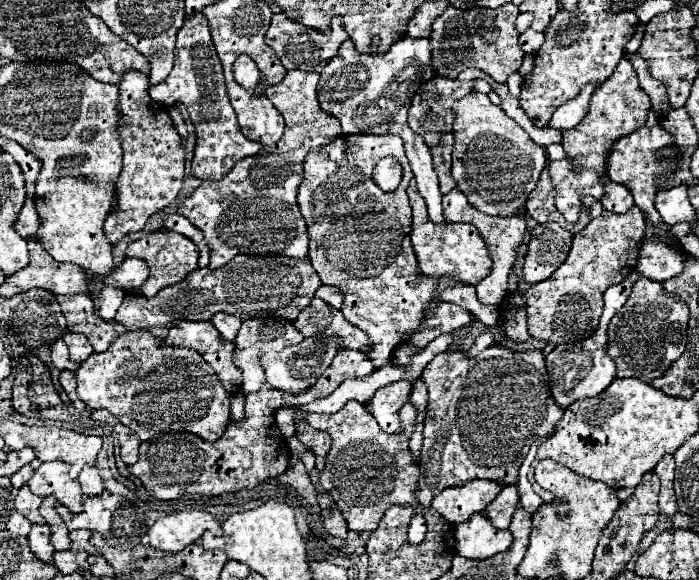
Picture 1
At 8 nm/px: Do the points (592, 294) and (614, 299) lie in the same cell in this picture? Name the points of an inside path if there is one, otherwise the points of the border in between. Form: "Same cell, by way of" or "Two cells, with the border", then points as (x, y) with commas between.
Two cells, with the border (555, 345), (580, 342), (594, 334), (601, 319), (605, 290), (608, 290), (609, 286), (625, 281), (636, 268)

